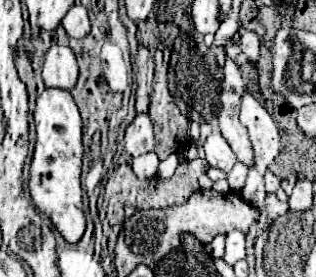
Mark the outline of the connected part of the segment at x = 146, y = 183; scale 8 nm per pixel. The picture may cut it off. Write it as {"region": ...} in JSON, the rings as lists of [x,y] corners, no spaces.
{"region":[[[195,158],[191,160],[189,164],[179,164],[177,166],[177,172],[173,174],[173,178],[169,180],[161,180],[161,178],[151,178],[151,180],[139,180],[131,166],[127,164],[119,164],[115,168],[115,172],[109,176],[107,180],[107,186],[105,186],[105,192],[103,196],[103,204],[105,204],[106,219],[116,220],[111,226],[119,223],[123,223],[124,217],[124,206],[129,204],[133,206],[135,210],[151,210],[151,208],[165,208],[165,206],[175,206],[175,204],[183,204],[189,200],[189,196],[193,192],[199,190],[199,184],[197,184],[197,178],[201,176],[201,172],[207,170],[207,162],[201,160],[201,158]]]}

